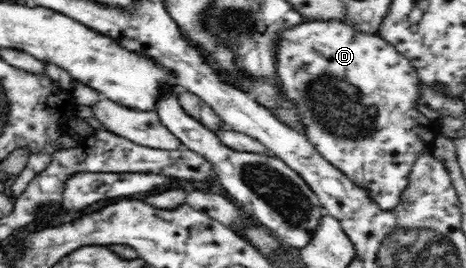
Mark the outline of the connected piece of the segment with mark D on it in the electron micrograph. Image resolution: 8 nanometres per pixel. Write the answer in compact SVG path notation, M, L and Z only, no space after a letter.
M305 20L292 26L292 28L282 28L276 34L274 40L274 59L276 59L276 73L283 92L288 95L290 101L294 101L299 110L299 117L305 126L305 135L314 145L314 148L336 168L340 169L354 184L364 188L370 198L376 202L382 210L392 210L400 202L402 191L409 184L409 174L418 152L424 148L432 148L435 138L441 134L441 121L428 118L420 111L416 111L415 101L418 95L418 80L420 79L416 69L412 66L410 59L402 56L390 43L386 42L378 34L366 35L355 31L348 22L339 20L310 21Z

